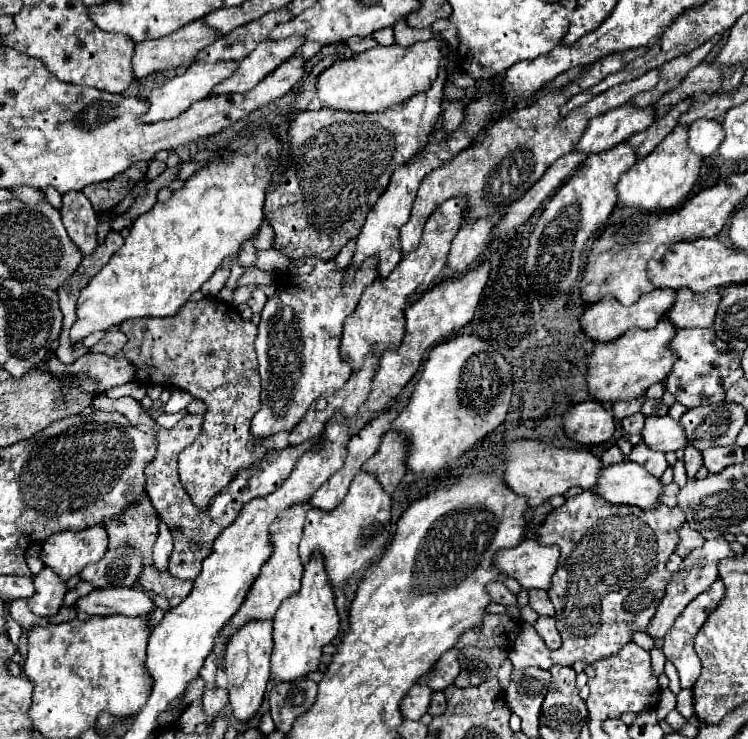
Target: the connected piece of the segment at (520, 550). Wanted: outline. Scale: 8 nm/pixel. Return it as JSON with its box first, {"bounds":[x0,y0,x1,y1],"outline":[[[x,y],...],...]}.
{"bounds":[494,540,560,588],"outline":[[[522,540],[516,548],[502,548],[496,554],[494,566],[498,566],[500,574],[504,576],[512,576],[516,578],[524,588],[550,588],[550,578],[556,572],[558,566],[558,558],[560,558],[560,548],[558,546],[544,546],[538,540]]]}

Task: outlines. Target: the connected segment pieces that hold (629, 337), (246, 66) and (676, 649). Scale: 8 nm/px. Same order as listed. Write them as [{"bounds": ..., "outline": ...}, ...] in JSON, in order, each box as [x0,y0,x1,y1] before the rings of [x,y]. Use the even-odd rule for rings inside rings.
[{"bounds":[588,318,678,402],"outline":[[[662,318],[654,328],[632,328],[614,342],[600,342],[594,346],[588,358],[588,390],[602,402],[618,402],[626,398],[642,396],[652,384],[664,382],[670,374],[676,354],[668,348],[668,342],[676,336],[678,328],[668,318]]]},{"bounds":[210,36,304,96],"outline":[[[298,36],[280,40],[280,42],[272,42],[272,40],[260,42],[250,56],[238,62],[238,68],[230,78],[226,78],[224,82],[212,88],[210,96],[250,92],[262,78],[266,78],[272,70],[276,70],[282,62],[286,62],[294,54],[294,50],[300,48],[302,44],[304,44],[302,38]]]},{"bounds":[662,580,724,690],"outline":[[[716,580],[706,592],[702,592],[698,598],[694,598],[694,602],[690,602],[690,606],[684,608],[684,612],[676,618],[674,626],[672,626],[672,628],[668,630],[668,634],[664,636],[664,646],[662,646],[662,650],[664,650],[666,658],[676,666],[676,670],[678,670],[678,674],[680,674],[680,686],[682,686],[682,688],[688,688],[688,690],[690,690],[690,688],[694,686],[694,682],[698,680],[698,676],[700,676],[702,662],[700,662],[700,658],[698,658],[696,652],[694,652],[694,638],[696,638],[698,630],[702,628],[702,624],[708,620],[708,616],[714,612],[714,608],[716,608],[718,602],[722,600],[722,596],[724,596],[724,584],[722,584],[720,580]]]}]

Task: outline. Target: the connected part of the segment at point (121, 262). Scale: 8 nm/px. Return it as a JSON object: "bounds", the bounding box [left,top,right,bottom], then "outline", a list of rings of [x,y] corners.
{"bounds":[70,128,282,344],"outline":[[[268,128],[256,130],[252,138],[240,136],[230,144],[234,156],[224,154],[222,162],[210,162],[206,170],[190,176],[168,202],[156,202],[150,212],[138,216],[124,240],[124,246],[112,254],[108,264],[80,292],[76,322],[70,328],[70,342],[74,344],[84,340],[98,330],[108,332],[112,326],[120,326],[130,318],[168,318],[178,314],[178,310],[190,300],[190,294],[200,290],[200,286],[214,274],[224,258],[238,254],[242,244],[258,234],[258,228],[264,220],[264,192],[282,160],[280,148],[280,140],[274,138]]]}

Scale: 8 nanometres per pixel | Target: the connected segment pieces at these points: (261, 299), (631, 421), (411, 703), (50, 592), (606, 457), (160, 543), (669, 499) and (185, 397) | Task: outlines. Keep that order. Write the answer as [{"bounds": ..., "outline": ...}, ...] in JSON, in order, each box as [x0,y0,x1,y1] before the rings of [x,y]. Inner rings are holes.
[{"bounds":[248,290,268,314],"outline":[[[256,290],[256,292],[252,294],[252,298],[248,300],[248,306],[252,308],[252,312],[254,312],[254,314],[260,314],[260,312],[262,312],[262,308],[264,308],[264,304],[266,304],[266,300],[268,300],[268,298],[266,298],[266,294],[264,294],[262,290]]]},{"bounds":[622,412,646,434],"outline":[[[638,412],[638,414],[632,414],[632,416],[624,418],[622,420],[622,428],[624,428],[624,432],[640,434],[644,430],[644,422],[646,422],[646,416],[642,412]]]},{"bounds":[402,684,432,720],"outline":[[[424,684],[412,686],[406,698],[402,700],[402,716],[406,720],[420,720],[430,706],[430,698],[432,698],[432,690],[428,686]]]},{"bounds":[28,568,66,616],"outline":[[[44,568],[38,576],[34,576],[34,596],[28,598],[28,608],[32,614],[38,616],[54,616],[64,600],[66,582],[62,582],[62,596],[60,596],[60,578],[50,570]]]},{"bounds":[600,444,622,466],"outline":[[[612,444],[610,448],[604,450],[604,454],[600,456],[600,460],[602,460],[604,466],[612,466],[616,460],[622,460],[622,452],[620,452],[620,448],[616,444]]]},{"bounds":[156,522,172,570],"outline":[[[160,522],[160,534],[156,540],[156,564],[160,566],[160,570],[168,568],[170,552],[172,552],[172,534],[170,534],[168,526],[164,522]]]},{"bounds":[662,482,680,508],"outline":[[[675,482],[666,485],[664,488],[664,496],[662,496],[662,503],[670,508],[677,506],[679,490],[680,487]]]},{"bounds":[164,390,194,414],"outline":[[[174,390],[172,396],[170,396],[170,400],[164,404],[164,412],[166,412],[166,414],[180,412],[180,410],[184,410],[192,400],[194,400],[194,398],[192,398],[190,394],[186,394],[184,390]]]}]

